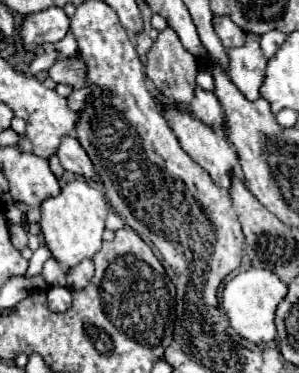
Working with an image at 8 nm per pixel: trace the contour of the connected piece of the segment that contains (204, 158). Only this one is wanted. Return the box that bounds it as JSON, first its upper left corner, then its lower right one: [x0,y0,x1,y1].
[166,108,238,190]

